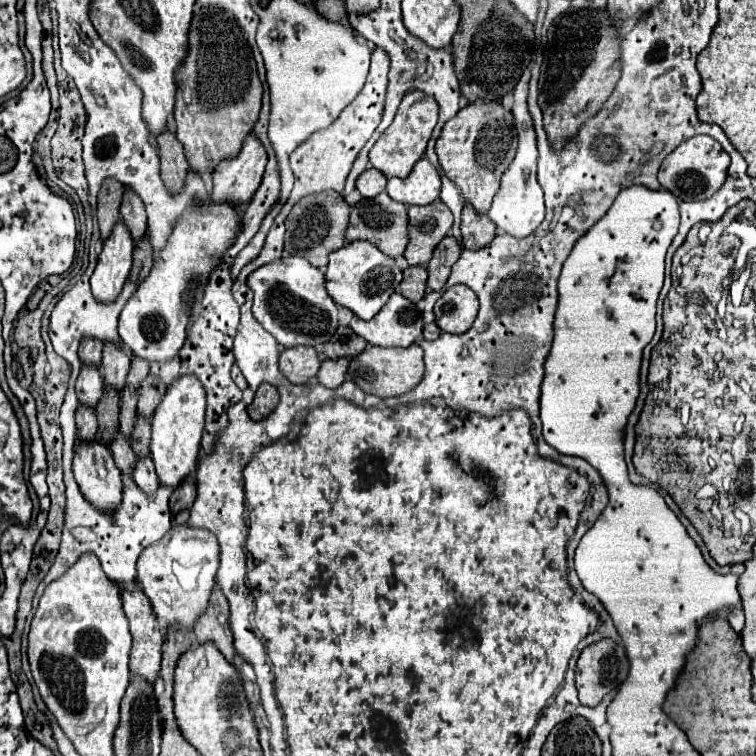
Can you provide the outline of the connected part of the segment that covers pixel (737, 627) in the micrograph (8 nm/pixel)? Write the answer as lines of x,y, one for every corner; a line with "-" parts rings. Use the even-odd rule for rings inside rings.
742,607
730,609
730,613
728,613
728,623
732,625
732,629
734,629
736,633
740,633
740,631
744,629
744,613
742,613

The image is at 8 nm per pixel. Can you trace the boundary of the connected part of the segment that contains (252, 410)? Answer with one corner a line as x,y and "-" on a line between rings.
262,383
256,389
254,401
248,405
248,415
254,421
260,421
260,419
268,417
274,411
276,405
278,405
278,391
276,391
276,387
272,387
270,383

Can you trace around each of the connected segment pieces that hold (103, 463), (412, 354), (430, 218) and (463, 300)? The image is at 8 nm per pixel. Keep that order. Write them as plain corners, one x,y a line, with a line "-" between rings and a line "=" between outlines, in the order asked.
78,441
72,463
74,479
82,495
98,509
110,511
122,499
122,479
110,449
104,443
=
410,345
406,349
386,349
386,347
366,347
358,357
350,361
348,379
354,381
362,391
376,397
398,397
414,389
424,377
424,361
422,349
418,345
=
440,201
426,207
408,207
408,245
404,257
408,265
426,265
432,259
434,247
446,237
452,227
452,211
=
454,285
434,305
436,325
446,333
466,333
478,315
478,297
468,285

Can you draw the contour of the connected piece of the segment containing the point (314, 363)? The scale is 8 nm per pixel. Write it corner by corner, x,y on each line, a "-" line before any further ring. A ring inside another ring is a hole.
294,347
280,353
280,371
292,383
308,383
316,377
320,359
314,347

